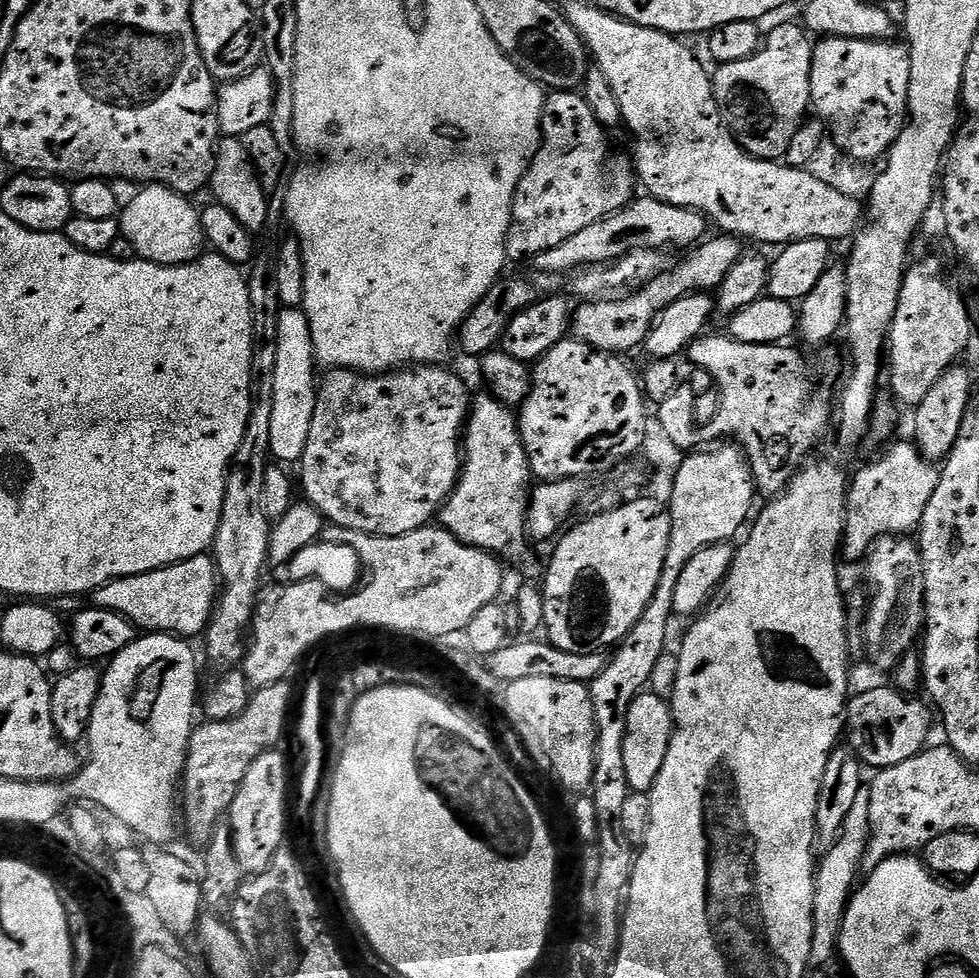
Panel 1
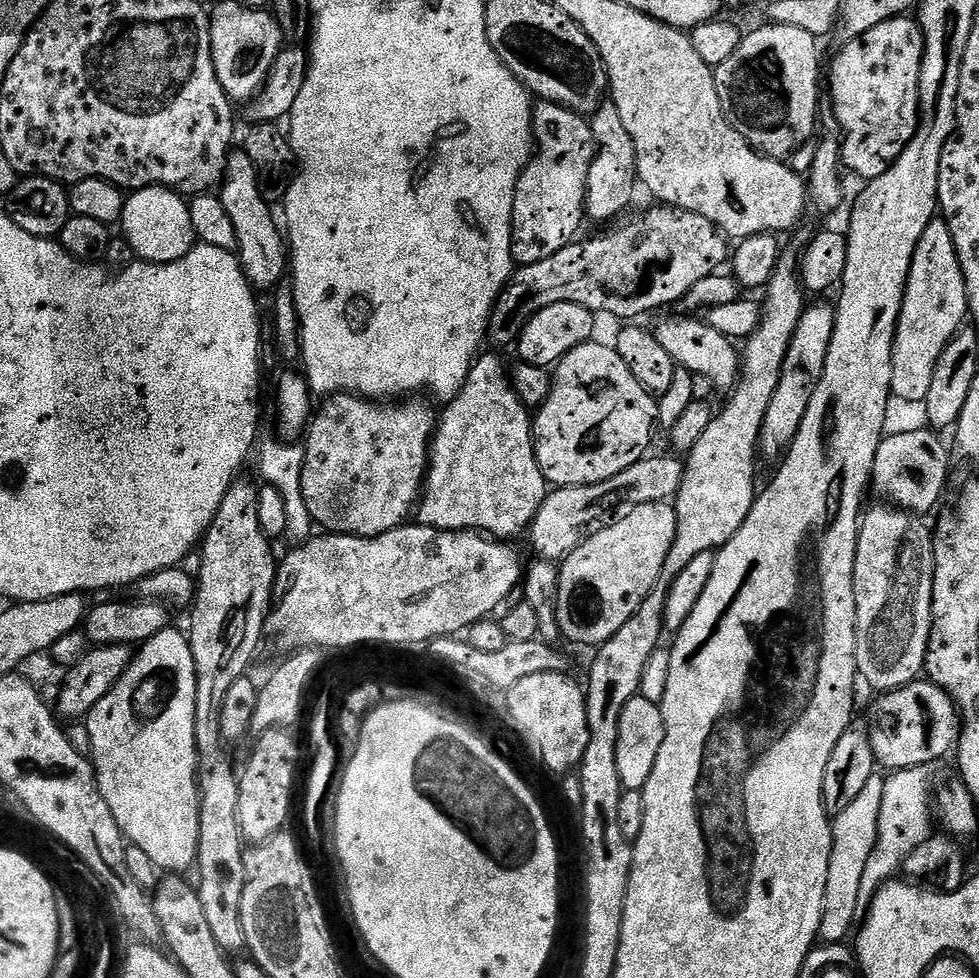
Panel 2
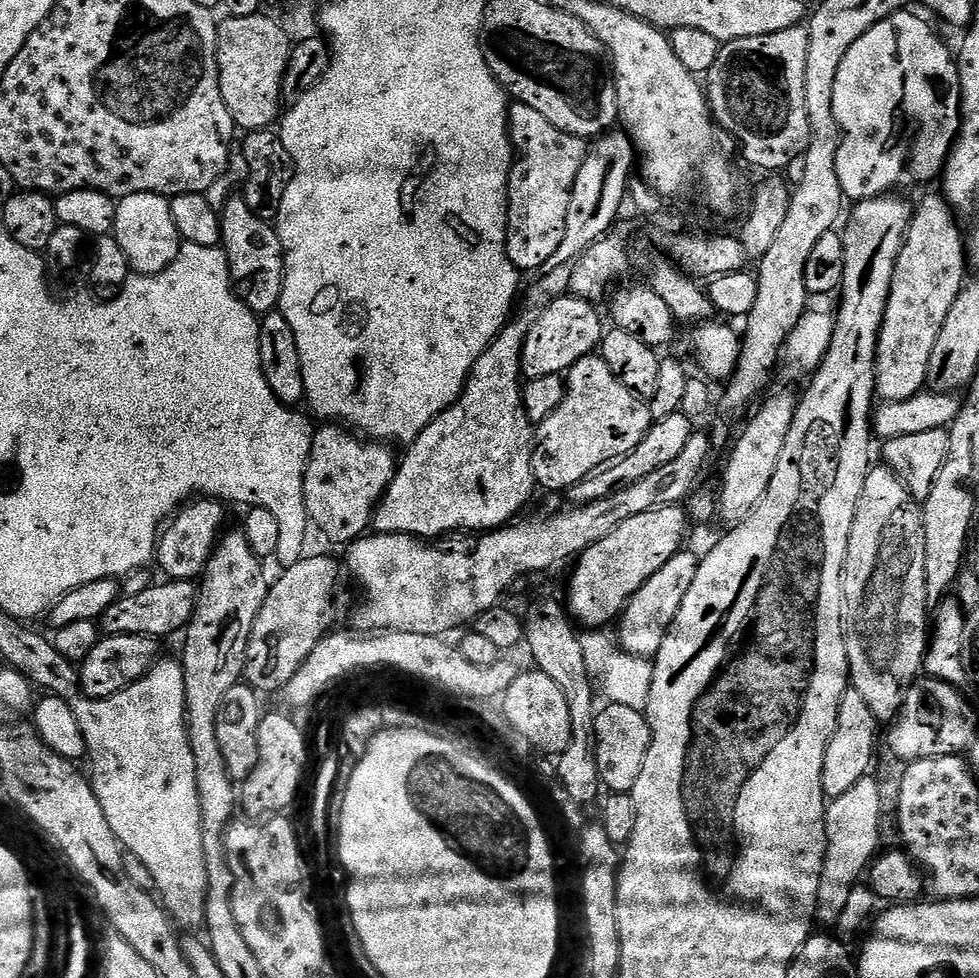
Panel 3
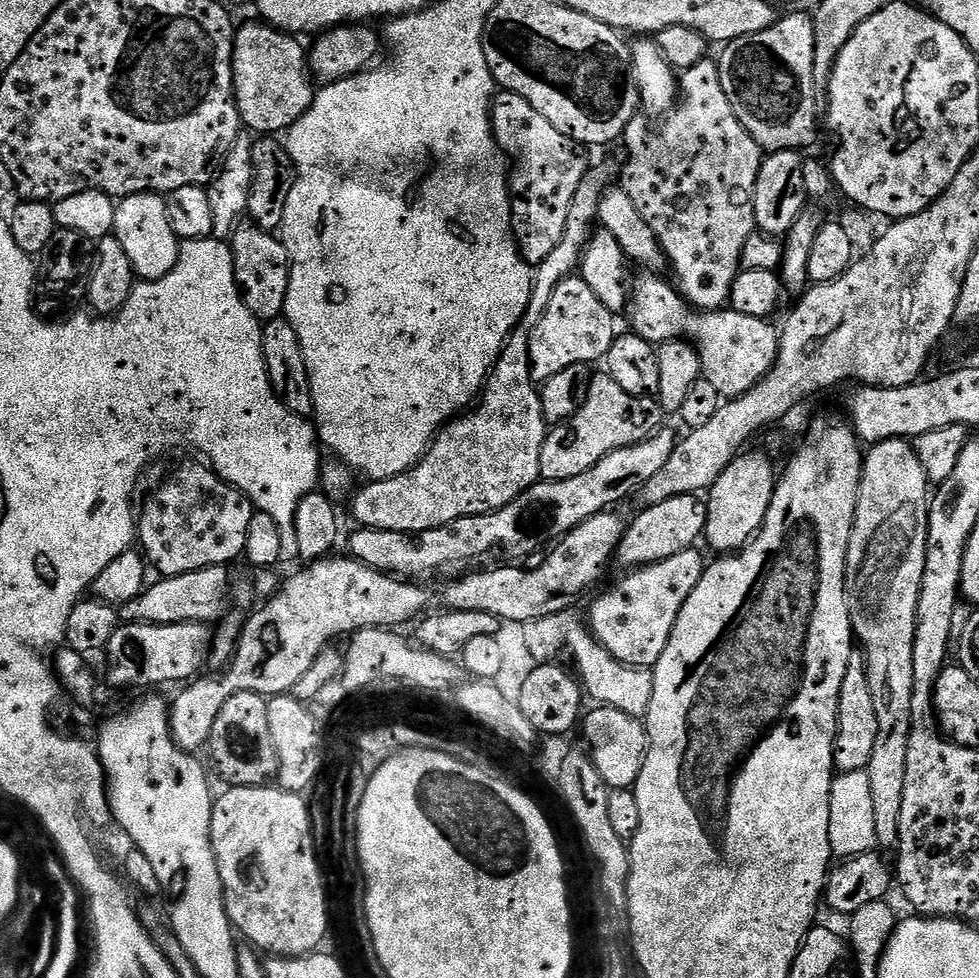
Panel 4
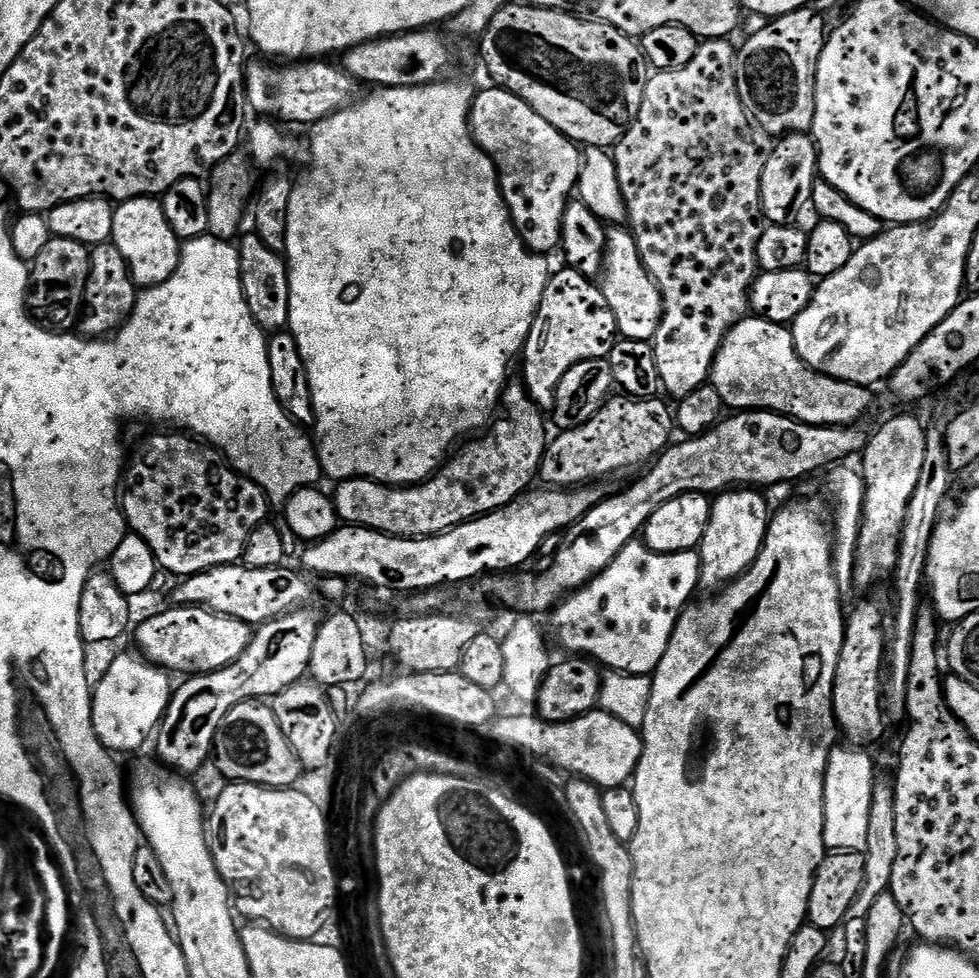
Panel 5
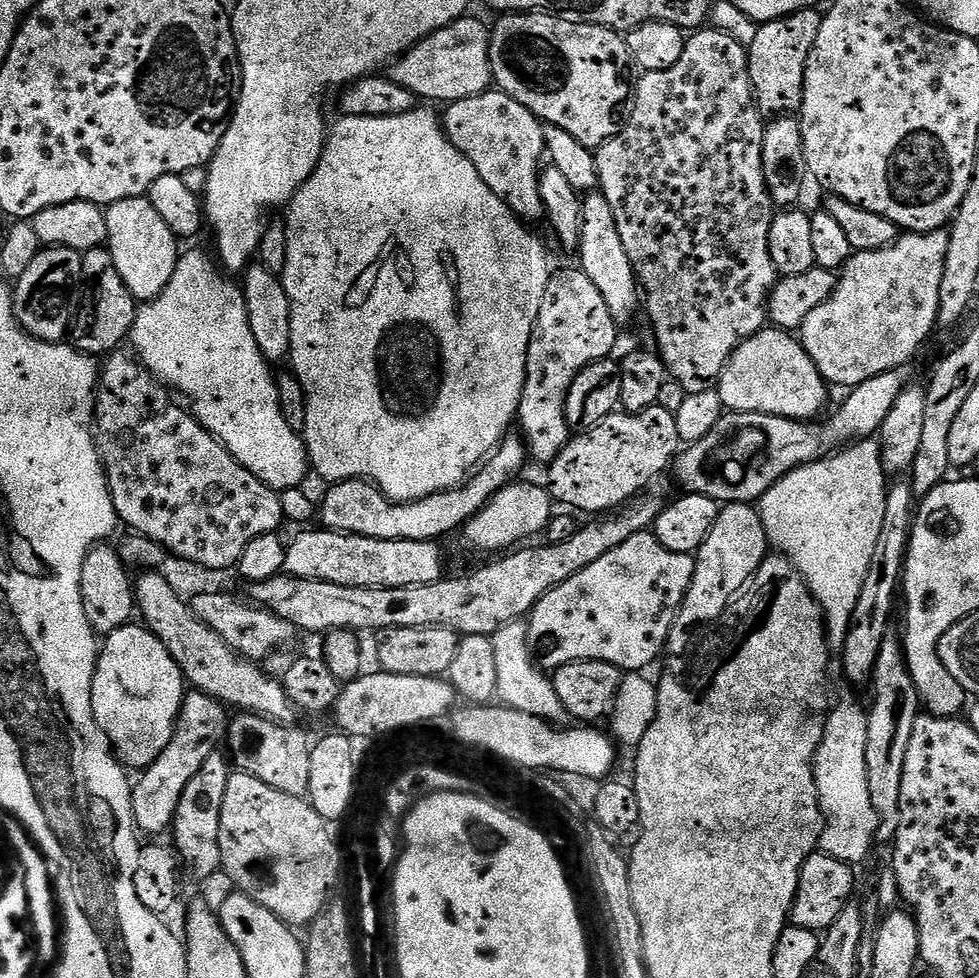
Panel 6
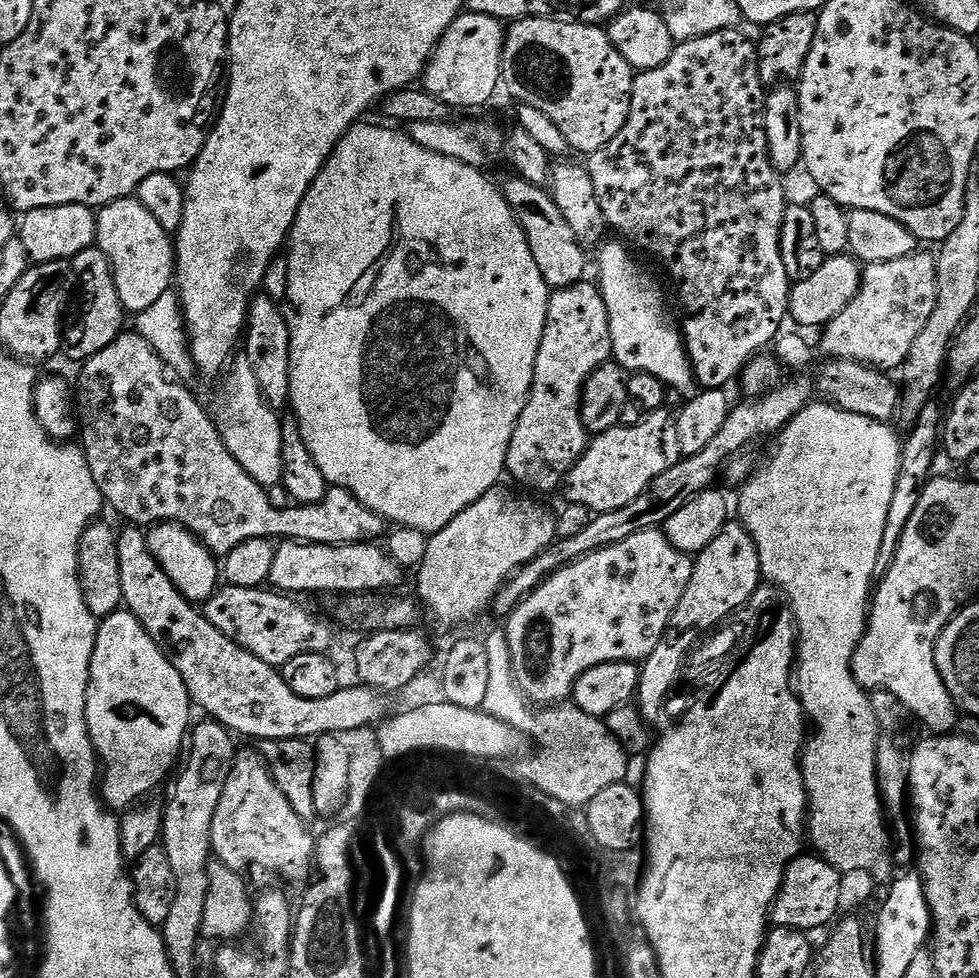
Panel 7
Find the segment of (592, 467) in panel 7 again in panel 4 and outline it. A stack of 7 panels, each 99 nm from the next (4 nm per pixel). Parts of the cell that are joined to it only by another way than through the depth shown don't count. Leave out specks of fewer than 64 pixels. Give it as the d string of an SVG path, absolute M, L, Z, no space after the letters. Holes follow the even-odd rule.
M607 374L593 375L586 402L562 424L545 435L540 459L540 480L565 480L590 470L594 462L602 462L606 454L642 442L661 427L662 404L655 398L637 399Z

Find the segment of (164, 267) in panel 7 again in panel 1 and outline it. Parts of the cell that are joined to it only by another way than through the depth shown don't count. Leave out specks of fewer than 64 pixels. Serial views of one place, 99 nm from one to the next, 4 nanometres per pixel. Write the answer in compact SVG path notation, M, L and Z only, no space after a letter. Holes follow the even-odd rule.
M150 184L139 190L141 192L125 208L123 205L118 216L120 231L130 246L134 246L137 257L169 266L192 264L200 259L206 248L204 227L200 221L201 209L195 208L189 197L175 192L166 184Z

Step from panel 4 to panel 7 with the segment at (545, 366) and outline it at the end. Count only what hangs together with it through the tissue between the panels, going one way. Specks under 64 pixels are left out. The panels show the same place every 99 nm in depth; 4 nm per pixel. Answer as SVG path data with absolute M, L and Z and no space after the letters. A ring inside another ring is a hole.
M581 282L574 286L557 288L549 295L546 326L542 330L542 342L538 346L538 358L534 362L534 378L528 395L528 405L522 410L514 426L514 434L510 438L507 475L512 475L521 484L521 489L532 494L552 492L555 488L557 491L563 485L566 474L588 448L590 433L584 429L580 413L582 390L590 374L594 374L598 366L609 363L612 354L610 318L606 314L606 302L599 287L595 283L588 283Z

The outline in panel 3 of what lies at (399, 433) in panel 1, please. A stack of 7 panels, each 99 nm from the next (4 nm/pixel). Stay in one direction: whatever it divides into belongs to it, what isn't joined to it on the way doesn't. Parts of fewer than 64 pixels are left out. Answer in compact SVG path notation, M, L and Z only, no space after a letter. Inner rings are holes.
M328 422L325 428L317 427L312 437L312 453L308 459L308 470L304 475L304 498L308 501L308 514L313 525L325 528L332 536L343 542L351 542L367 533L374 520L374 513L384 499L388 487L396 477L398 456L391 452L384 442L363 444L355 440L347 427Z

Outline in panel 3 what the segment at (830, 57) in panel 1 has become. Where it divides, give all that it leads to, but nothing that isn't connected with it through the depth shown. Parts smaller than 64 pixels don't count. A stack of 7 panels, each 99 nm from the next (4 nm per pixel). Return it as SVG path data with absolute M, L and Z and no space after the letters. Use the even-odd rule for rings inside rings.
M912 10L895 12L894 15L886 17L882 22L878 22L850 50L846 50L846 58L842 58L842 66L838 66L837 81L834 82L834 100L833 112L836 115L837 122L840 126L842 139L840 149L837 150L837 172L838 178L844 187L844 193L853 201L859 202L867 200L869 196L882 196L891 193L899 186L903 180L913 180L916 184L924 184L927 180L932 180L941 175L944 167L948 162L948 156L951 155L953 147L960 135L962 129L962 95L959 90L960 73L958 64L952 61L952 52L944 45L944 40L923 20L920 16L915 16Z

